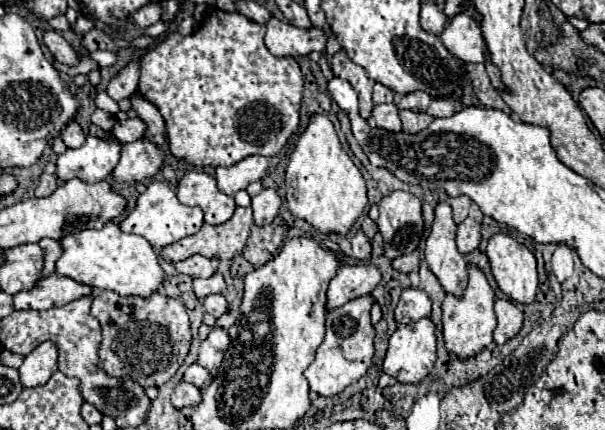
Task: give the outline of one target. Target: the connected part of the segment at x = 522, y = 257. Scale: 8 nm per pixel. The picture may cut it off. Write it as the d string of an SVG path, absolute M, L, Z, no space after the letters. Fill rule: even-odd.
M494 234L486 248L492 274L506 296L530 304L538 290L538 270L534 254L508 234Z

